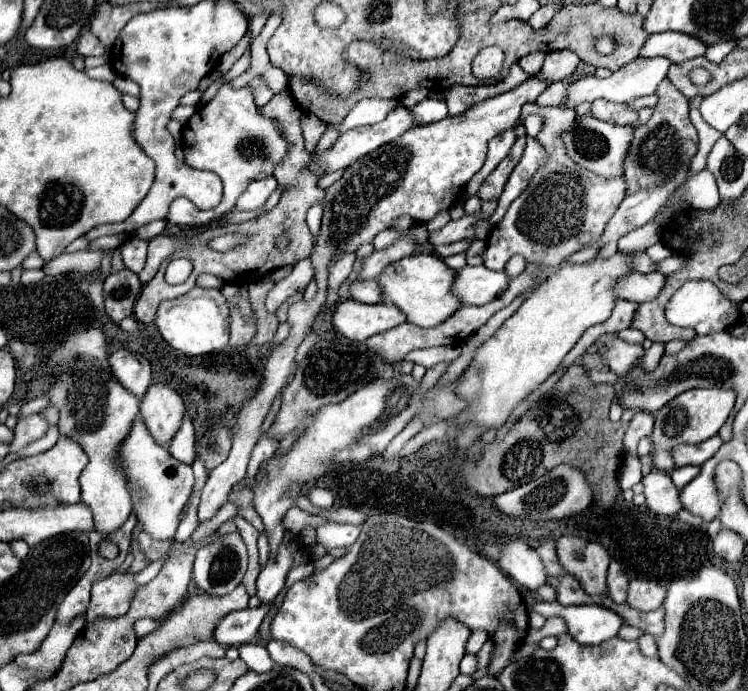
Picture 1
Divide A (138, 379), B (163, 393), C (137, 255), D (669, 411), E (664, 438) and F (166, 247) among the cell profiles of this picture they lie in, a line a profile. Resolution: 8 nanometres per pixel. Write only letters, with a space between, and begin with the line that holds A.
A
B
C
D E
F

